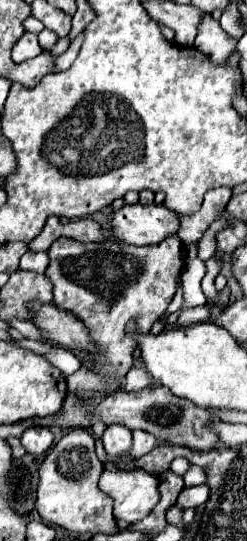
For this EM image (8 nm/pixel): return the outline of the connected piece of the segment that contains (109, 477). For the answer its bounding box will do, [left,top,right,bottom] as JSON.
[99,470,161,522]

